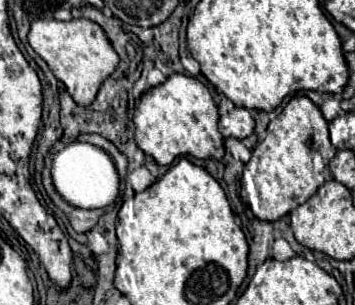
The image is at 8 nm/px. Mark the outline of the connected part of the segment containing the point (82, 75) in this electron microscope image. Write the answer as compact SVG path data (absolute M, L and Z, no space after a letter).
M82 17L72 21L36 19L30 25L28 43L48 63L50 71L66 85L66 91L78 105L90 105L96 99L102 81L118 65L118 55L112 49L104 31L96 23Z

